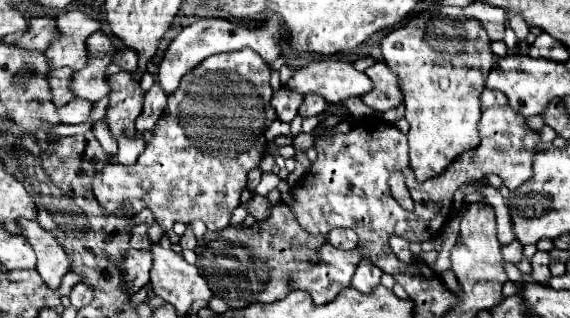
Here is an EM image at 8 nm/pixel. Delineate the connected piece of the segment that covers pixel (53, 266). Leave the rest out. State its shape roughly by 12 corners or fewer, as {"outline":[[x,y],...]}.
{"outline":[[19,220],[35,244],[37,272],[59,288],[71,256],[37,220]]}

